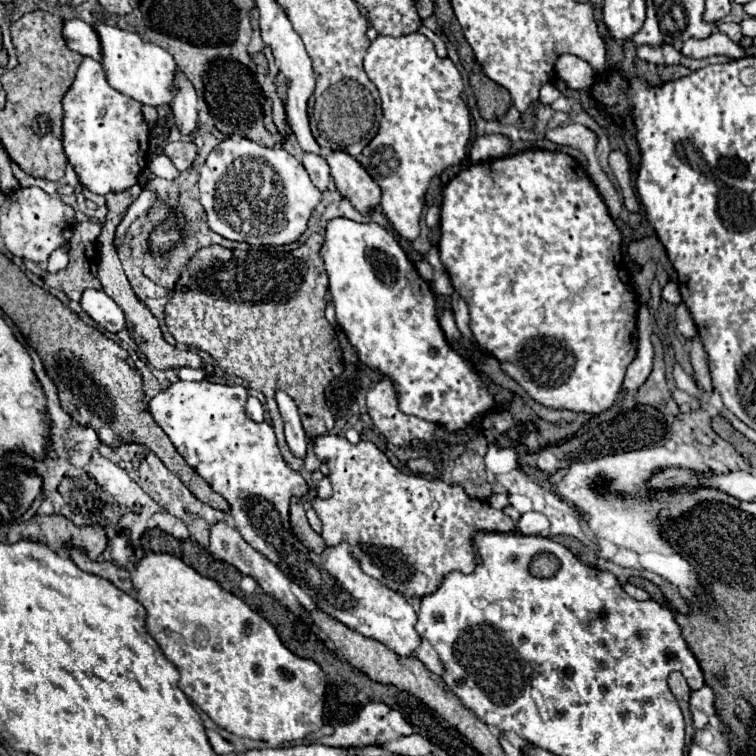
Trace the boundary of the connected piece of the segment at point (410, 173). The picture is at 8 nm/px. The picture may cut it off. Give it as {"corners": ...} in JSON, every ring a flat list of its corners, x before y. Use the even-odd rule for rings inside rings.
{"corners":[[420,32,408,34,408,36,398,36,398,38,394,38,394,36,378,36,378,38,372,42,372,46,370,46,370,50,368,50,366,58,364,58,364,70,366,70,368,78,376,84,376,88,378,88,378,92,380,92,384,116,382,116,378,134,376,134,376,136,372,138,372,142,364,148,364,152,362,152,362,156,360,156,360,164,368,170,368,174,370,174,370,176,376,180,376,184,382,188,380,206,382,206,382,212,386,214,386,218,392,222,394,230,396,230,402,238,406,238,406,240,412,242,412,240,416,240,416,238,420,236,420,216,422,216,422,210,424,210,424,198,426,198,430,180,432,180,438,172,444,172,446,168,450,168,450,166,454,166,454,164,460,164,460,162,464,160,464,156,466,156,466,144,468,144,468,140,470,140,470,112,468,112,468,108,466,108,466,104,464,104,464,100,462,100,462,96,460,96,460,94,462,94,462,88,464,88,464,82,462,82,462,76,460,76,458,68,454,66,454,62,452,62,450,58,438,58,438,56,436,56,436,50,434,50,434,44,432,44,424,34,420,34]]}

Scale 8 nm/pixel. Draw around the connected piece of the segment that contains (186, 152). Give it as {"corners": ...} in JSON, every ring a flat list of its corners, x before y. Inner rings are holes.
{"corners":[[170,142,164,146,164,154,174,162,174,166,182,172,188,170,198,156,198,146,194,142]]}

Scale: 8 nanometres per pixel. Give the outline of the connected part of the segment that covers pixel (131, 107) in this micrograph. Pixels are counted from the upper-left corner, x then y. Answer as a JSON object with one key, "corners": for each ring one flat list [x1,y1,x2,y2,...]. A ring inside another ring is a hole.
{"corners":[[92,58,80,64,72,88,64,100,64,152,74,166,80,182,96,194,120,192,132,188,140,176,140,160,144,162,148,150,148,128,142,116,142,104,114,90,104,80,104,68]]}

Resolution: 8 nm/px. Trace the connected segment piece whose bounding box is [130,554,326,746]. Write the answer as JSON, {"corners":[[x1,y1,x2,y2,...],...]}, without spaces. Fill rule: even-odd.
{"corners":[[148,554,130,570,134,598,146,608,146,630,162,652,180,670,180,690,198,704,220,728,268,744,296,742,316,732,324,724,326,674,312,662,294,656,278,638,266,618,250,610,238,596,222,590,218,582,200,576,180,558,170,554],[200,630,208,630,208,640,200,642]]}

